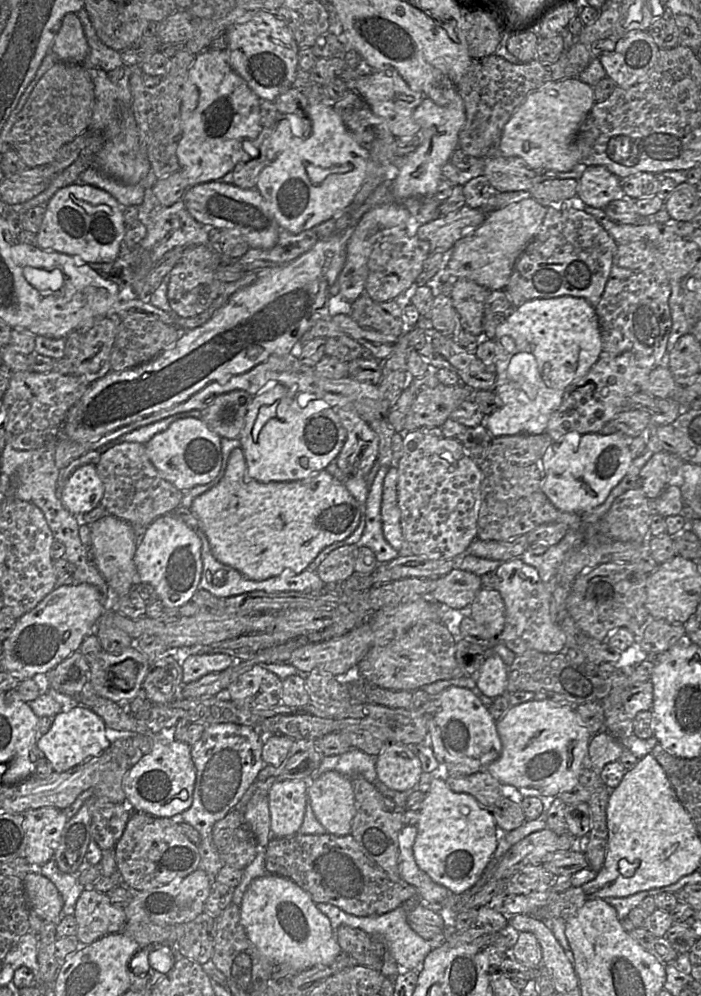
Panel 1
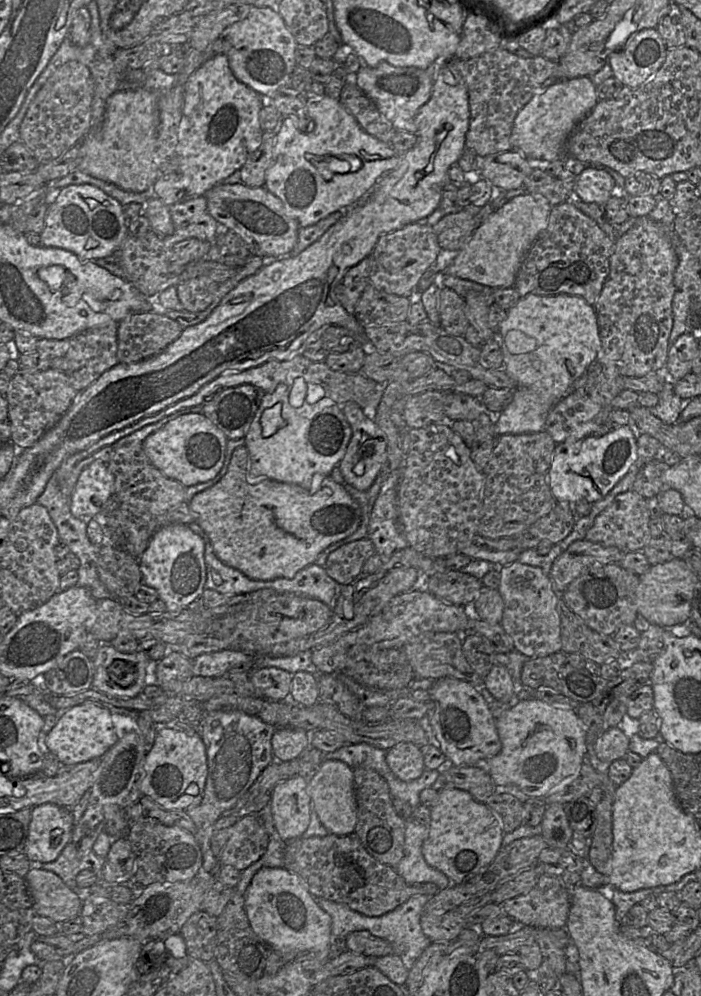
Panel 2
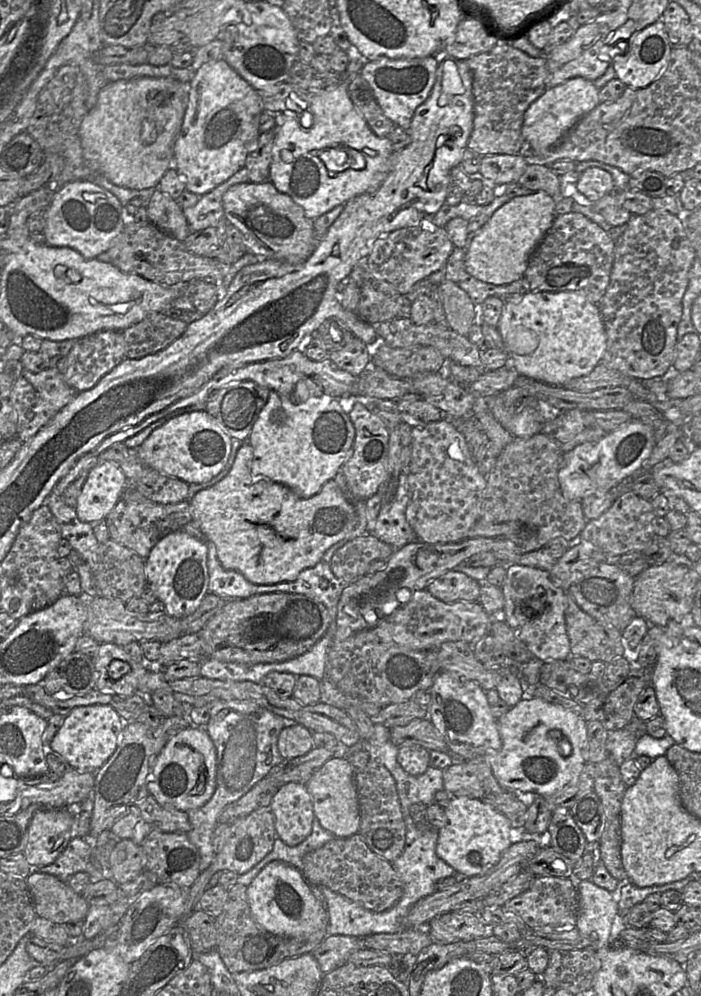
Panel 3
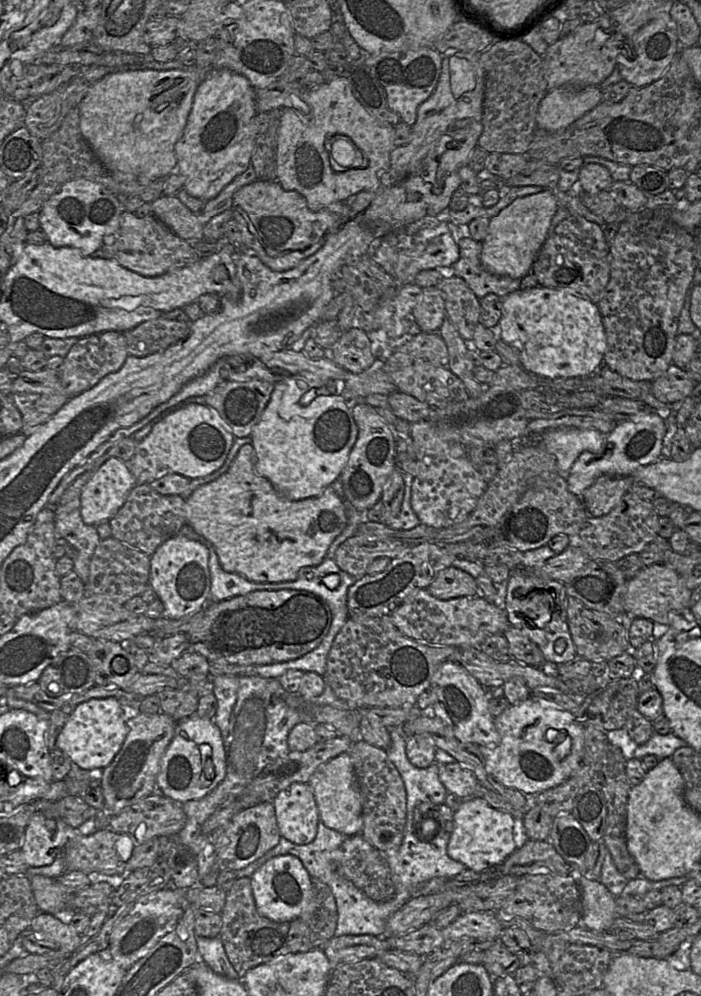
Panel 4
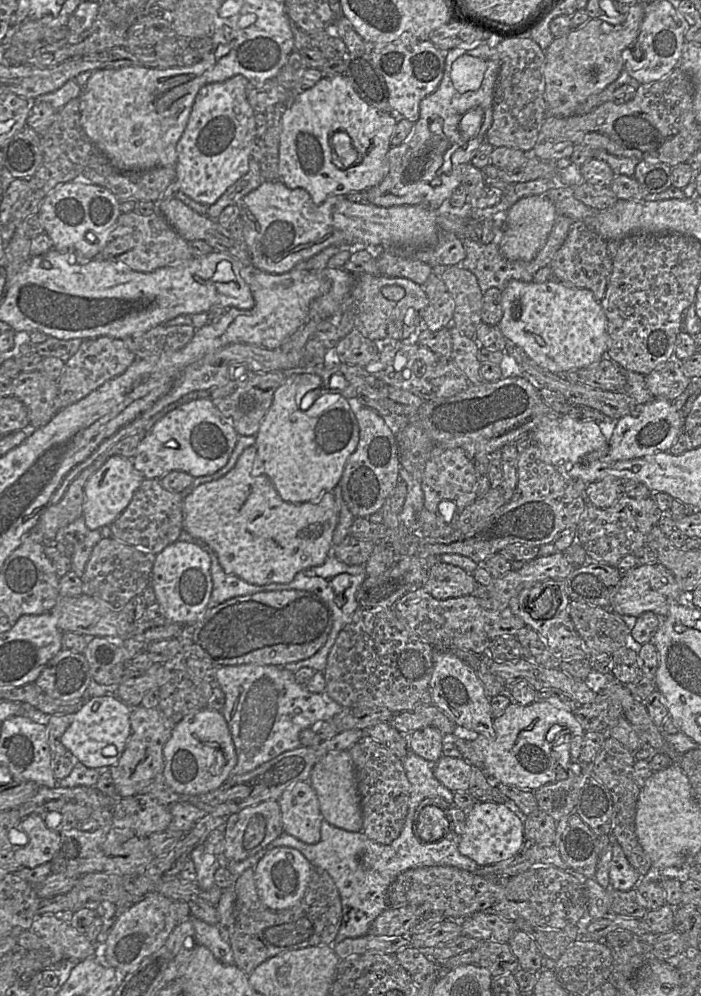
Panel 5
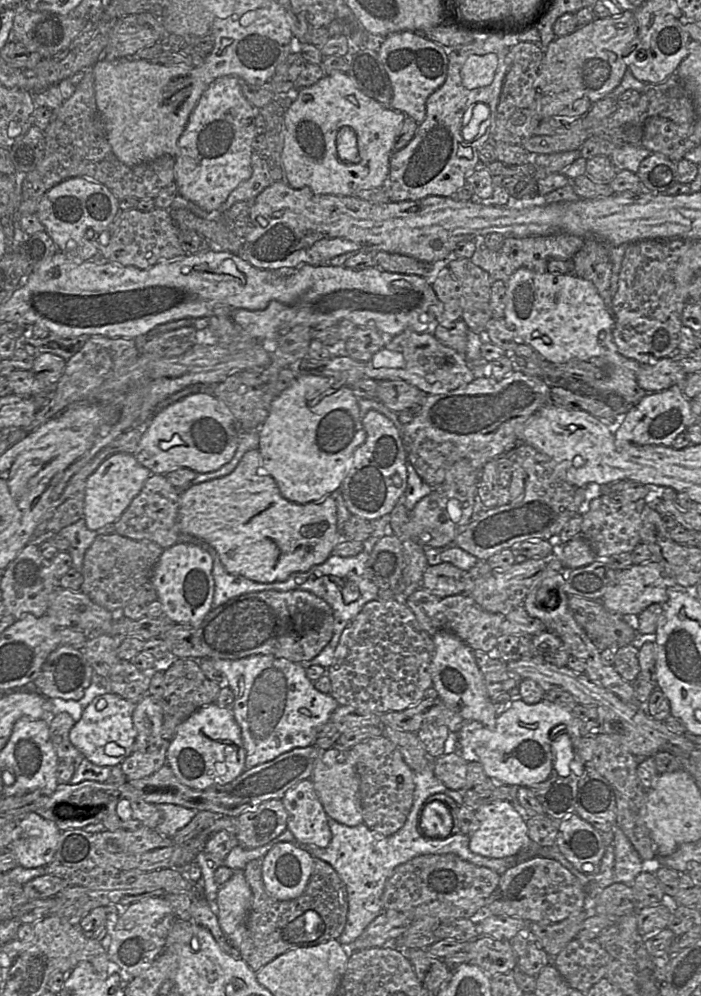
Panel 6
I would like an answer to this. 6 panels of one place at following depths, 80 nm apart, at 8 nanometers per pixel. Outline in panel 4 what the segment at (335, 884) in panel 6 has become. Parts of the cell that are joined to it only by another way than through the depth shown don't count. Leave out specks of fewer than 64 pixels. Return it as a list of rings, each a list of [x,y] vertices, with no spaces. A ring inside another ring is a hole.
[[[251,877],[236,878],[226,892],[224,907],[220,912],[219,937],[226,955],[240,976],[251,968],[268,963],[278,956],[322,949],[335,936],[338,913],[336,901],[329,886],[312,879],[312,900],[304,913],[290,922],[277,923],[261,916],[255,905]]]

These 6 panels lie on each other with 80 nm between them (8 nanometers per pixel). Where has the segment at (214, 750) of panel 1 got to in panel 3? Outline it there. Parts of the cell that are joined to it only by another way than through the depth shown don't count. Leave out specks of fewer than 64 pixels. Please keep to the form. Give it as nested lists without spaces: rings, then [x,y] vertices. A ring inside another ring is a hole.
[[[216,700],[209,704],[211,704],[210,719],[205,729],[216,748],[216,788],[202,807],[186,812],[190,822],[187,836],[199,851],[200,873],[207,869],[215,858],[212,835],[218,825],[220,814],[284,760],[277,747],[278,735],[285,727],[297,724],[259,706],[254,701]]]

